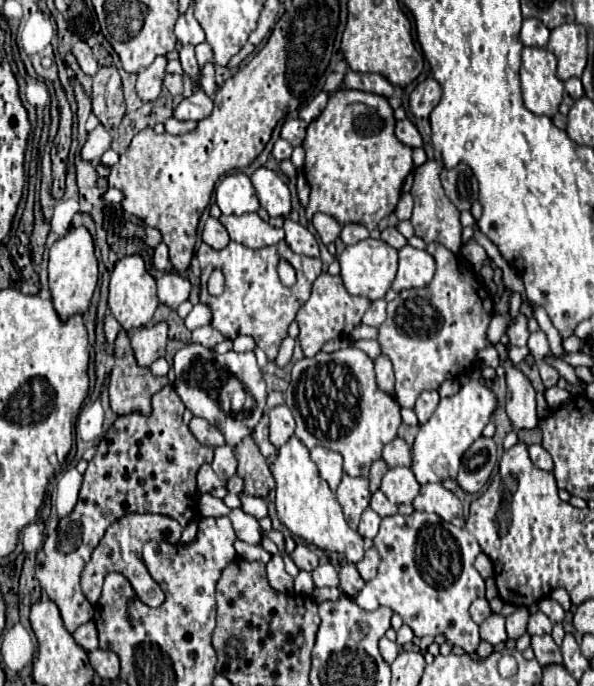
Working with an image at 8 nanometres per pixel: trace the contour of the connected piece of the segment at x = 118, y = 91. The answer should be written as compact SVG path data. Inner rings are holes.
M101 67L93 77L93 87L95 95L91 95L92 112L99 117L99 121L105 127L117 127L125 115L123 87L117 67Z

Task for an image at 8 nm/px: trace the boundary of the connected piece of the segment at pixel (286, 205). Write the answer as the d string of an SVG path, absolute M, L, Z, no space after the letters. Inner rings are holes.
M259 167L251 175L253 187L261 201L261 207L267 209L269 217L287 217L291 213L291 195L287 185L277 177L277 173Z

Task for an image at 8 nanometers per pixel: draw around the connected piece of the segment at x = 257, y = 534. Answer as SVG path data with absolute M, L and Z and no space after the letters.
M233 509L229 513L229 519L233 523L233 529L235 529L235 535L249 543L249 545L261 545L261 527L259 527L259 521L247 513L243 513L243 509Z

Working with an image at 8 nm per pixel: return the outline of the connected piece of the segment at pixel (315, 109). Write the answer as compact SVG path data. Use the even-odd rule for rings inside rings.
M319 93L311 103L307 103L305 107L301 107L301 111L299 111L299 117L303 119L303 121L307 121L307 123L311 123L323 109L325 109L325 105L327 105L327 99L329 99L329 95L327 93Z

